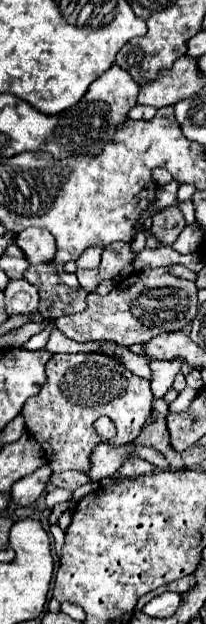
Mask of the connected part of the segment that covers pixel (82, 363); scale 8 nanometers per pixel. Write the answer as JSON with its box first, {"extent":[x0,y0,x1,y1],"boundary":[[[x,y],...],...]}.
{"extent":[22,353,154,473],"boundary":[[[104,353],[52,355],[46,365],[46,385],[36,397],[30,397],[22,407],[22,417],[28,433],[42,445],[48,465],[60,473],[76,469],[90,473],[90,455],[102,439],[94,431],[94,421],[102,415],[110,417],[116,435],[106,443],[112,447],[130,445],[142,433],[146,419],[152,413],[154,395],[150,381],[134,375],[124,365],[112,361]]]}

